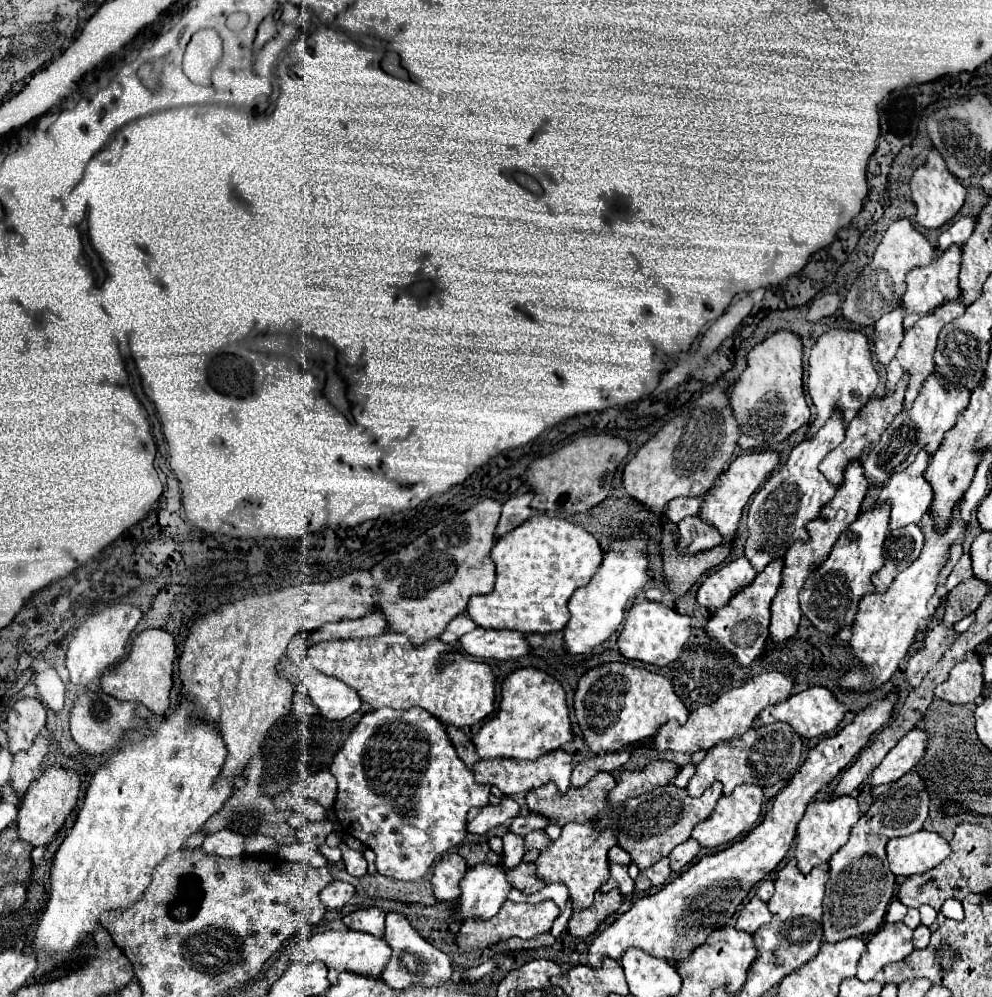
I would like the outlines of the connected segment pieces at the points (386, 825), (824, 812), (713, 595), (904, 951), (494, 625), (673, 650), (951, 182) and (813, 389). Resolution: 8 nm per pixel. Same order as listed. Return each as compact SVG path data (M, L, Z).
M393 707L365 713L349 733L343 749L335 755L331 773L339 785L333 811L341 831L371 847L377 855L377 871L399 881L423 879L437 855L467 837L469 809L489 803L489 785L475 783L473 773L465 763L461 763L451 739L447 737L443 723L421 707L411 707L401 715Z
M835 797L835 799L825 799L825 801L813 801L799 827L797 827L797 837L795 837L795 859L797 867L801 873L809 873L813 867L829 861L829 857L845 845L851 827L859 821L861 813L857 807L857 801L853 797Z
M745 557L725 563L721 569L713 571L699 587L697 601L699 605L711 609L723 607L737 591L747 587L755 579L755 569Z
M885 921L879 931L875 931L869 937L867 943L867 955L861 957L857 979L871 981L877 971L881 971L883 965L901 961L913 951L913 929L909 929L905 923L889 923Z
M535 513L529 521L497 539L495 547L491 549L491 559L497 567L495 587L487 595L473 595L467 605L467 615L485 629L519 629L523 633L551 633L561 631L567 625L567 601L577 587L587 585L599 571L603 561L603 549L599 547L597 539L583 527L573 525L561 517L547 517L543 513Z
M645 599L643 603L635 603L627 611L623 631L617 637L617 645L619 645L621 655L625 655L627 659L637 659L643 663L653 663L653 665L663 667L679 657L689 635L691 635L691 617L689 615L681 615L671 607Z
M931 149L929 155L927 155L927 161L913 171L909 187L911 187L911 193L913 193L913 203L917 207L915 219L917 219L919 225L923 225L927 229L941 227L963 207L965 187L949 173L949 169L945 167L945 161L943 161L941 153L937 153L937 149Z
M833 329L823 333L809 353L809 373L807 373L807 389L817 409L817 417L809 429L809 435L817 431L831 415L833 407L843 411L845 423L853 419L853 415L869 401L875 387L879 383L875 361L871 357L869 335L865 331L853 329Z

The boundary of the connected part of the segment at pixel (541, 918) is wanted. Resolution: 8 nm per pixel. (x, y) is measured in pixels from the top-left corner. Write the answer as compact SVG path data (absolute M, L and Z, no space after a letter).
M551 899L541 901L541 903L513 903L513 901L509 901L491 919L475 919L475 917L465 919L463 925L461 925L461 929L459 929L457 943L459 943L461 951L471 951L471 949L477 949L477 947L493 945L497 941L505 941L505 939L515 937L515 935L521 937L521 939L531 939L531 937L535 937L539 933L549 931L557 915L559 915L559 907Z

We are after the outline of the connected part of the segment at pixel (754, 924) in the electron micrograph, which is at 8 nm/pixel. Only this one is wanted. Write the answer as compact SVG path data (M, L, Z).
M753 897L753 899L749 899L749 901L745 903L745 907L739 911L735 927L741 929L741 931L747 931L747 933L753 933L753 931L757 931L761 925L769 923L771 917L773 917L773 915L771 915L771 911L767 909L767 903L761 901L761 899L757 899L757 897Z

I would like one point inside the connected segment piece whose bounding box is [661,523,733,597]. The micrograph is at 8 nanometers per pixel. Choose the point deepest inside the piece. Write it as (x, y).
(681, 571)

